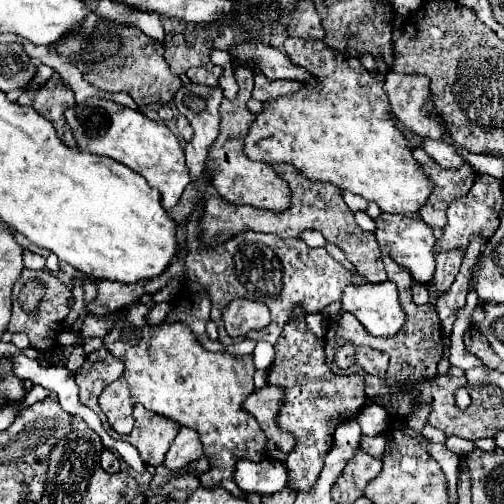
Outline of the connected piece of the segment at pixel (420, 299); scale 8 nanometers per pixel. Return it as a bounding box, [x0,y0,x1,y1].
[413,282,429,304]

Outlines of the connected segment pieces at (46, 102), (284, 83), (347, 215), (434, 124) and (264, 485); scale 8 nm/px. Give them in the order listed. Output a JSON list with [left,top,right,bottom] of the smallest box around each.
[[17,82,77,148],[253,74,303,102],[201,164,387,284],[385,72,443,140],[233,460,287,494]]

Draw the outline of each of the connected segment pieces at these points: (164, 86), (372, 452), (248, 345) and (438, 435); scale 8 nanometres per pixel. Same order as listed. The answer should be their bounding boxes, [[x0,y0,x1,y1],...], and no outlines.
[[83,26,181,106],[361,436,387,458],[227,338,257,354],[423,424,447,444]]

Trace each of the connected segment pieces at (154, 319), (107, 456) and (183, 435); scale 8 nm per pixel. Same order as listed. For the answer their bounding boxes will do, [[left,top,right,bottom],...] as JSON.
[[149,302,171,324],[101,450,119,474],[163,426,203,470]]

